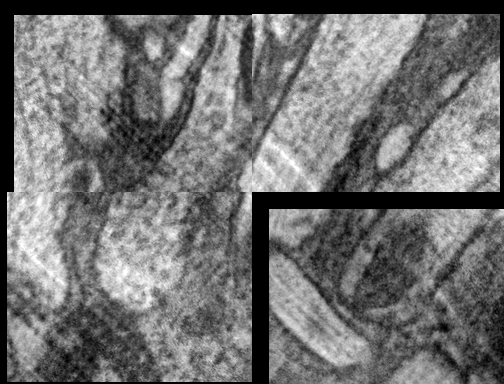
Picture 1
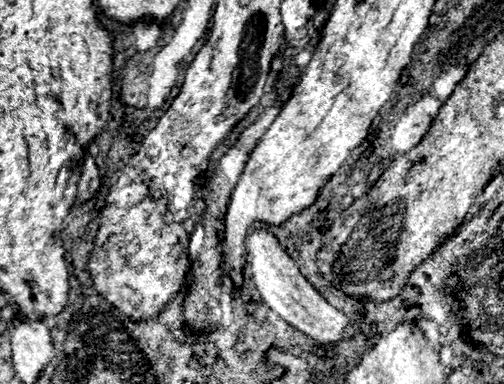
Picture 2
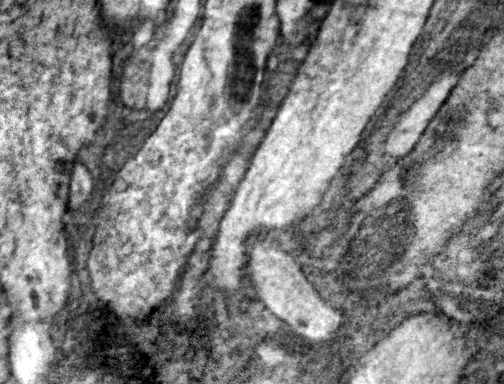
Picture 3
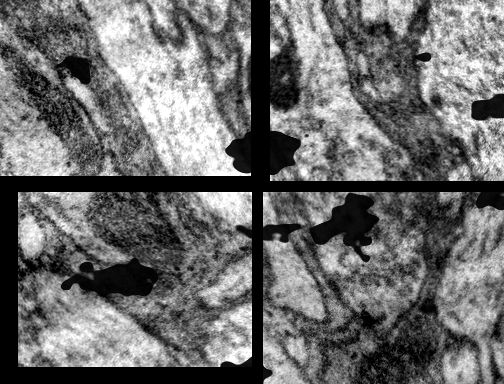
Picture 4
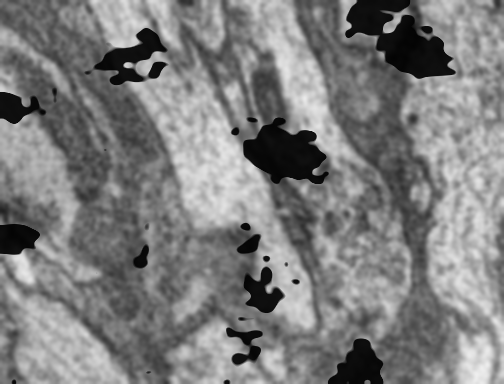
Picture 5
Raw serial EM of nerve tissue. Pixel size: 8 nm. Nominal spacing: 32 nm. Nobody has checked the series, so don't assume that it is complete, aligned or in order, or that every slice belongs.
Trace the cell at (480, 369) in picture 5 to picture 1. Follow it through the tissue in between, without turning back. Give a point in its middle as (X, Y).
(28, 335)

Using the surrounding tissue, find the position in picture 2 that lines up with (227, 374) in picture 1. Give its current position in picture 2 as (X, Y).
(225, 375)

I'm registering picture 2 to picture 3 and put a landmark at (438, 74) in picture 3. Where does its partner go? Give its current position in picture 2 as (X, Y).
(442, 70)

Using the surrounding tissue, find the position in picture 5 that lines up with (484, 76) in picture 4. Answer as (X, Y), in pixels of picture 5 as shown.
(470, 95)

